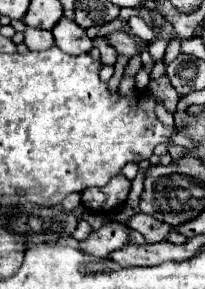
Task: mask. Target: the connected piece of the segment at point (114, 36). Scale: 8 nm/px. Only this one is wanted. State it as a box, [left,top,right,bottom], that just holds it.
[108,32,142,58]

